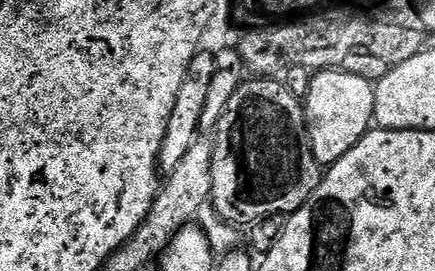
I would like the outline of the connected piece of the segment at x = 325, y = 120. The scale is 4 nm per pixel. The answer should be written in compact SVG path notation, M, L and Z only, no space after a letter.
M322 70L311 75L308 95L303 99L304 115L308 121L310 144L321 167L337 162L358 140L373 129L376 113L376 87L369 79L341 70Z

